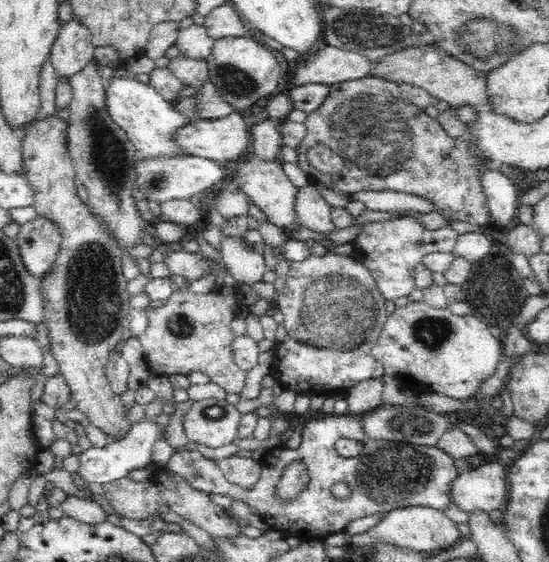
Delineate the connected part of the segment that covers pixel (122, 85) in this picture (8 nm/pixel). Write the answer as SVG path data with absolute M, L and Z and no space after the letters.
M132 74L123 77L112 77L105 86L106 107L112 121L120 126L140 152L142 160L168 156L175 158L183 156L180 146L173 139L180 126L194 121L194 118L184 118L170 103L164 99L150 84L132 78Z

